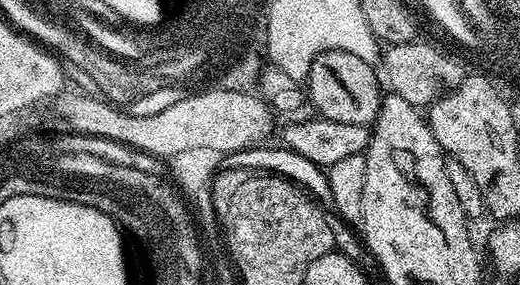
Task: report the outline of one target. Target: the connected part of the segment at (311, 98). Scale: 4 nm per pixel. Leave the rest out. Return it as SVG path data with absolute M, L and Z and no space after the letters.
M327 51L322 53L310 65L306 80L306 94L309 104L316 107L323 118L330 121L343 121L346 125L368 127L376 122L376 114L382 98L382 79L373 64L354 57L354 53L345 51Z

